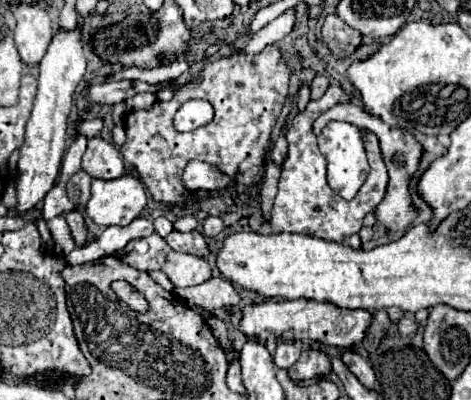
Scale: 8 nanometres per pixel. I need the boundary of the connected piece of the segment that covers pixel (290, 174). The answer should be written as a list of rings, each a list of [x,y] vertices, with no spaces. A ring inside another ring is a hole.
[[[330,85],[324,97],[310,101],[308,107],[298,113],[288,129],[288,155],[282,165],[282,175],[278,183],[278,195],[274,199],[274,209],[270,213],[270,227],[274,233],[300,233],[310,237],[320,237],[326,241],[342,241],[346,243],[350,235],[358,233],[362,229],[362,219],[366,213],[374,213],[376,205],[384,199],[386,187],[388,187],[388,169],[382,159],[380,143],[374,133],[364,133],[364,147],[368,149],[368,161],[370,161],[370,175],[364,181],[360,193],[352,201],[344,201],[342,197],[336,197],[336,193],[326,183],[326,161],[322,153],[318,151],[316,135],[312,133],[312,121],[326,109],[330,109],[336,103],[348,101],[348,95],[338,87]]]

